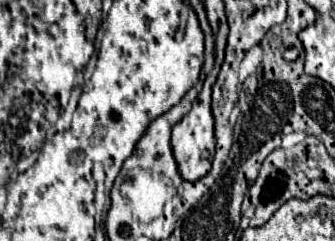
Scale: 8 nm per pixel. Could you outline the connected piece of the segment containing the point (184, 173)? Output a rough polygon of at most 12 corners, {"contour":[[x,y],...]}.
{"contour":[[211,85],[173,127],[179,175],[197,181],[215,155]]}

